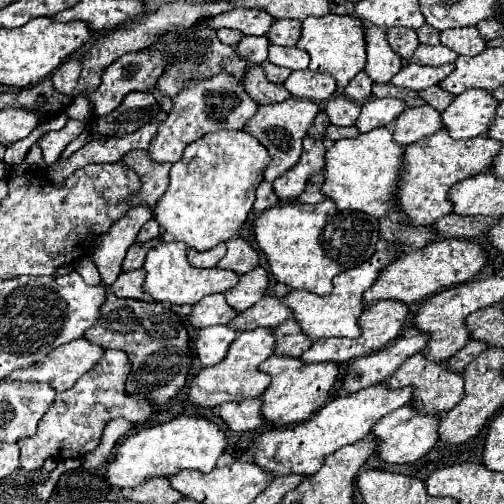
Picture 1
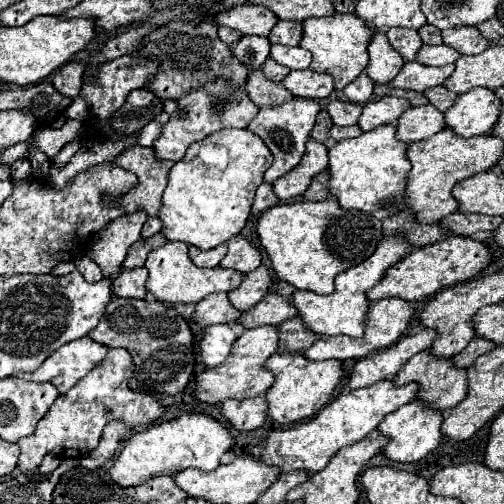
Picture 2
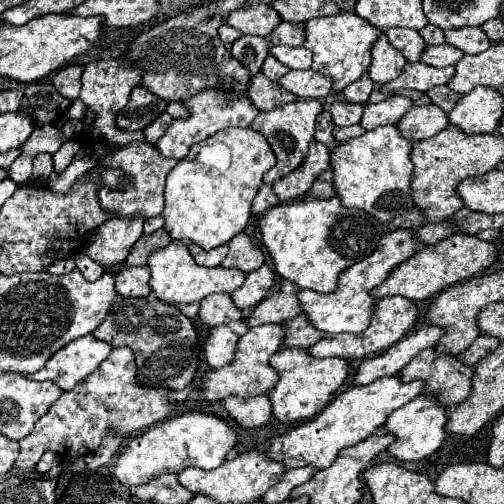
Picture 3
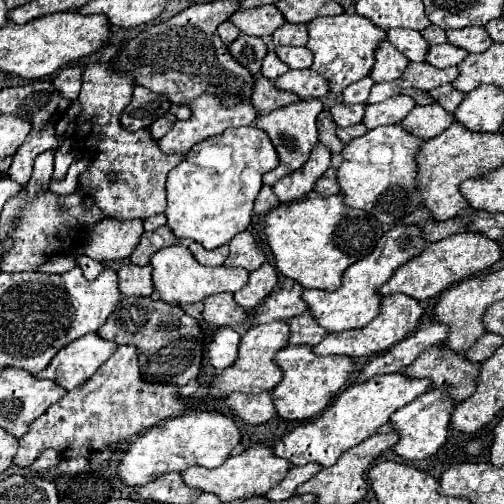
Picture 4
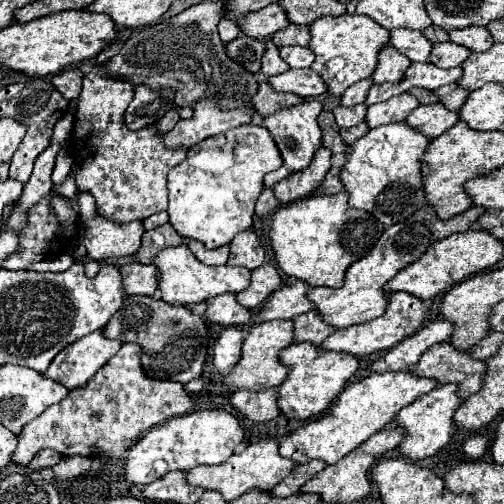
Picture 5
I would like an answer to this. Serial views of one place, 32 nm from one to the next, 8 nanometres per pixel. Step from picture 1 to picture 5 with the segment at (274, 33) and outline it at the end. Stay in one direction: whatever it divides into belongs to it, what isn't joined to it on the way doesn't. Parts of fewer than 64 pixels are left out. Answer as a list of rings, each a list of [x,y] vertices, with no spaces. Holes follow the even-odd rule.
[[[290,24],[288,28],[276,32],[272,40],[282,48],[282,46],[308,46],[310,44],[310,28],[308,26],[298,26]]]

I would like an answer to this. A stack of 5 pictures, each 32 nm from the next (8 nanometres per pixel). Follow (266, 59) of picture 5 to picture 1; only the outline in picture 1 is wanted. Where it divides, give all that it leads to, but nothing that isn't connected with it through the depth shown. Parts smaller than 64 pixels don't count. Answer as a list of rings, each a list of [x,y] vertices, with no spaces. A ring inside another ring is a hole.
[[[270,62],[264,64],[264,72],[266,72],[266,78],[274,84],[282,84],[290,76],[290,68],[280,68],[280,66],[270,64]]]

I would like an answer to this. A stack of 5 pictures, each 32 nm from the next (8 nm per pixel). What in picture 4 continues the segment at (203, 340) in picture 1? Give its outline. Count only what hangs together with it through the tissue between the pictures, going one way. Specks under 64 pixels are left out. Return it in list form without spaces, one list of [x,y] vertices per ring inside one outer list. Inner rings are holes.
[[[230,326],[220,328],[208,346],[210,364],[218,372],[230,368],[238,358],[238,346],[240,346],[240,334],[236,330],[232,330]]]

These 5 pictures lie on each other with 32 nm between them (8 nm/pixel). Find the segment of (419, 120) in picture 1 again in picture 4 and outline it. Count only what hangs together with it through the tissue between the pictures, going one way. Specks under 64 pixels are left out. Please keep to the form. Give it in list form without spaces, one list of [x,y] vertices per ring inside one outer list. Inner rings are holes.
[[[428,104],[412,108],[412,112],[402,120],[402,126],[416,136],[434,138],[454,124],[452,118],[454,116],[446,112],[440,104]]]

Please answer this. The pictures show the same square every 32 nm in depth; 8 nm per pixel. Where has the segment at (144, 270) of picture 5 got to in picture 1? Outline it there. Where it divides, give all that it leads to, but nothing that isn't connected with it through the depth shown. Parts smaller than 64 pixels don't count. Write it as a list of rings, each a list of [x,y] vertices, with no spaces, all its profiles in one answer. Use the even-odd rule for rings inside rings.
[[[144,268],[130,270],[130,272],[120,272],[116,282],[112,284],[112,292],[118,298],[136,298],[136,300],[140,300],[144,296],[144,288],[142,288],[144,278],[146,278]]]

